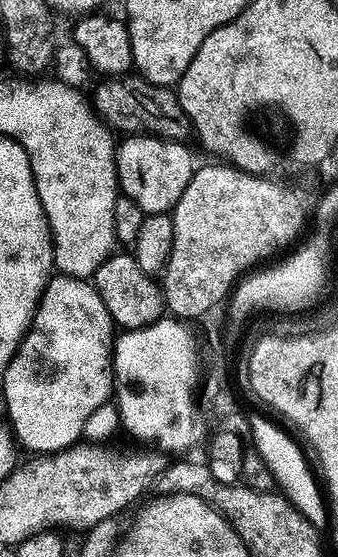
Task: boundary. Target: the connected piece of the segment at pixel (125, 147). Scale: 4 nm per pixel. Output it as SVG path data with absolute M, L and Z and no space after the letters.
M130 135L121 140L116 148L116 181L119 190L149 215L171 212L182 193L186 193L186 185L190 185L194 170L192 155L184 148L185 144L174 139L162 139L158 135Z

